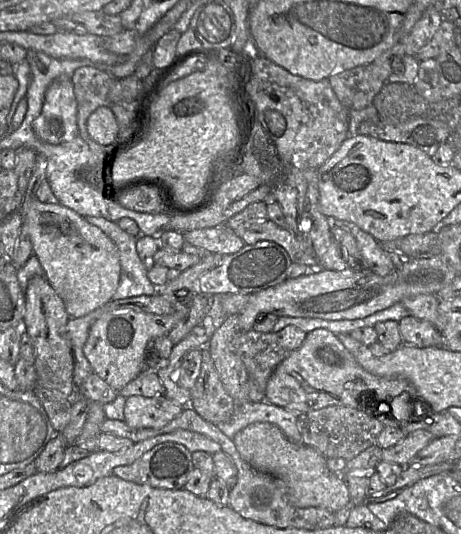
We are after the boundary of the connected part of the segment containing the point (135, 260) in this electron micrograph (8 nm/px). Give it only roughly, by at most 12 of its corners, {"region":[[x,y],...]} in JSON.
{"region":[[84,217],[115,244],[121,266],[112,300],[152,296],[157,287],[137,250],[137,238],[117,222]]}

